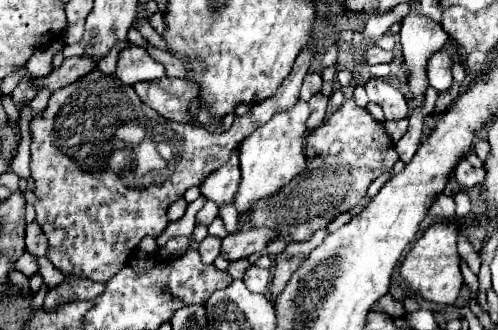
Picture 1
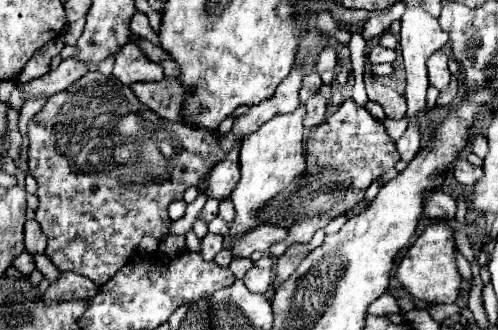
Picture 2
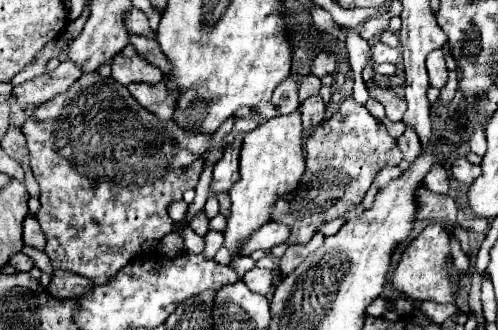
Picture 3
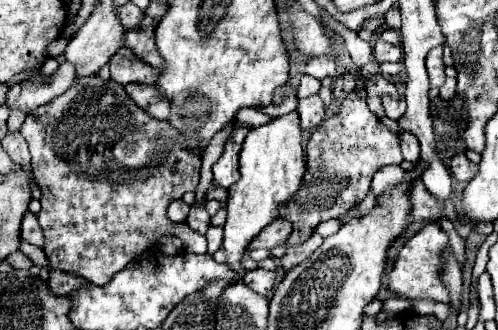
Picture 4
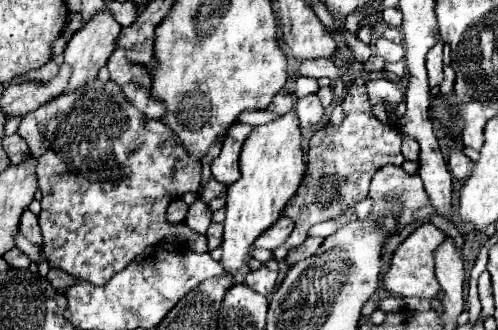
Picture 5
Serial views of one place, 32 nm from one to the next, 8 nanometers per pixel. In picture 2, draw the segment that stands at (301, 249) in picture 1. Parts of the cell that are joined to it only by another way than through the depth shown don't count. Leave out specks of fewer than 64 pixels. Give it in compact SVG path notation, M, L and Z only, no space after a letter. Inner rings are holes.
M318 230L310 242L306 242L306 244L292 244L292 246L278 258L278 262L276 262L274 290L278 290L278 288L292 276L292 272L298 268L298 264L300 264L314 248L318 248L318 246L322 244L324 236L326 236L324 230Z

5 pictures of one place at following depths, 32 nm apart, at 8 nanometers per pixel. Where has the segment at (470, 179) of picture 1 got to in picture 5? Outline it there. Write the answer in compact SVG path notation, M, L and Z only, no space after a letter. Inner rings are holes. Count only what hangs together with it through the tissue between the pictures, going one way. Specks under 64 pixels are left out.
M456 150L456 152L452 152L452 154L450 154L448 168L450 168L450 172L452 172L452 176L454 176L456 180L464 182L464 180L470 176L472 166L474 166L474 162L472 162L470 158L466 158L466 156L464 156L464 152Z

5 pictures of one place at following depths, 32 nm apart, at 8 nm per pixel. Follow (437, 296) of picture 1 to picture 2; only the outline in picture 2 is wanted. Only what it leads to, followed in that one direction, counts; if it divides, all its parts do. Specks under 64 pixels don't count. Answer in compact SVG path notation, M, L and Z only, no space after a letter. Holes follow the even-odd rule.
M430 224L420 238L414 242L414 246L406 252L406 256L402 258L396 278L398 282L404 286L404 290L408 294L412 294L414 298L420 298L424 302L432 302L432 304L454 304L454 300L458 298L458 290L460 290L460 282L462 276L456 268L456 254L454 254L456 246L454 246L454 230L448 224Z

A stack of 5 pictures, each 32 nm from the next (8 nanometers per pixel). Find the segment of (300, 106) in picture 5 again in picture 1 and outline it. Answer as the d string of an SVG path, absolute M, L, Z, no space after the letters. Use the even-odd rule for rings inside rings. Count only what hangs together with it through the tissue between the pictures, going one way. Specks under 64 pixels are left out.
M314 94L308 104L310 104L310 108L312 108L312 114L310 114L310 118L308 118L306 124L308 124L308 128L318 128L318 126L324 122L324 118L326 118L328 98L322 96L322 94Z

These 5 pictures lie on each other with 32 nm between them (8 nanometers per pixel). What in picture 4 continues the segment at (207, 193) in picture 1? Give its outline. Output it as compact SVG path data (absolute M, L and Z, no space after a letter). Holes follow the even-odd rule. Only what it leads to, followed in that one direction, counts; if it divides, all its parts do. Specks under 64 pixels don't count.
M244 128L232 130L232 136L230 136L230 140L224 146L222 158L212 168L212 172L214 172L214 184L216 186L228 190L240 178L240 172L238 172L238 154L240 154L240 148L242 148L242 142L244 142L246 134L248 134L248 130L244 130Z

